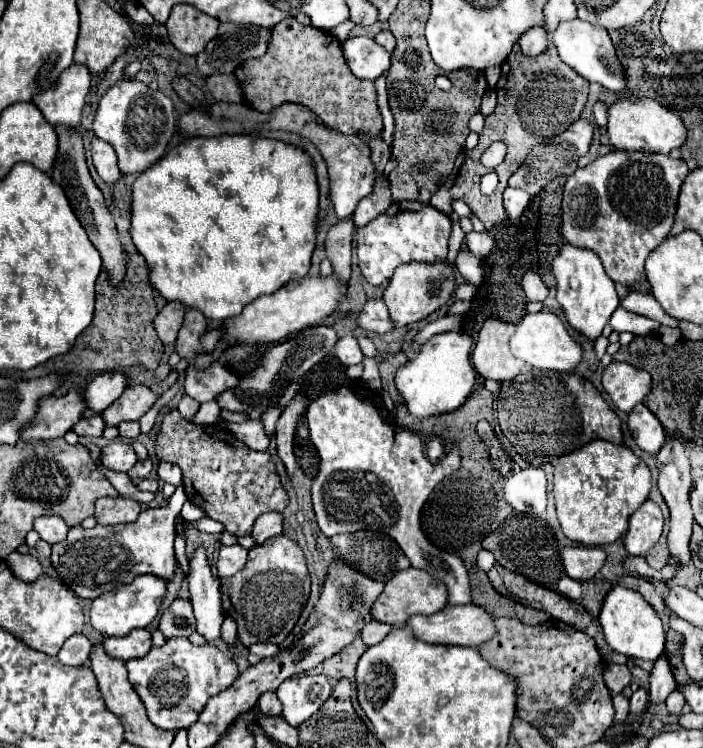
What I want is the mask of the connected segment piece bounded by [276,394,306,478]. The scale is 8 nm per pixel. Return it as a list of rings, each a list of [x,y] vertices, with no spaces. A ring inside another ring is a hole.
[[[296,396],[282,412],[280,420],[278,420],[278,426],[276,426],[276,450],[278,450],[278,456],[280,460],[284,462],[286,466],[286,474],[288,478],[292,478],[294,470],[296,470],[296,460],[294,460],[294,452],[292,452],[292,438],[294,438],[294,430],[296,430],[296,422],[298,418],[302,416],[304,412],[304,406],[306,406],[306,400],[304,396]]]

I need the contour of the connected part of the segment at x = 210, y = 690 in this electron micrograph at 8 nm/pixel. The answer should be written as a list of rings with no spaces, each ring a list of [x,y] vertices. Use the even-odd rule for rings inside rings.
[[[170,638],[162,648],[154,646],[146,656],[128,660],[126,668],[130,672],[130,684],[148,708],[150,722],[172,732],[190,728],[198,720],[208,698],[224,692],[240,676],[236,662],[220,648],[214,644],[194,646],[188,638]]]

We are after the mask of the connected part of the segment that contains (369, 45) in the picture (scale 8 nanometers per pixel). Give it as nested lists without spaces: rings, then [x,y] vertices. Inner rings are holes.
[[[368,36],[348,38],[342,44],[342,52],[352,74],[358,78],[376,80],[390,68],[390,54]]]

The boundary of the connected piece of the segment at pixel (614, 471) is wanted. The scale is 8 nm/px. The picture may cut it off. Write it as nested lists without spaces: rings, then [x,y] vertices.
[[[592,440],[580,450],[558,458],[554,468],[554,498],[556,498],[556,512],[562,524],[562,532],[584,546],[602,546],[612,544],[628,530],[630,516],[648,500],[652,488],[650,468],[624,444],[612,444],[606,440]]]

